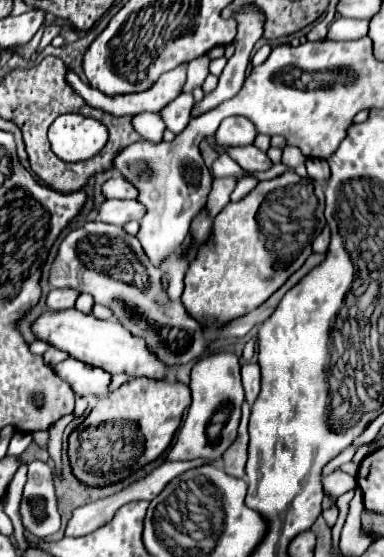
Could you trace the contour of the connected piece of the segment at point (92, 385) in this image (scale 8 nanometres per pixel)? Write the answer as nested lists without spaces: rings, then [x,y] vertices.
[[[73,358],[59,362],[53,370],[57,376],[63,376],[63,380],[69,382],[75,396],[83,396],[83,398],[105,396],[111,384],[109,372],[89,364],[81,364],[79,360]]]

